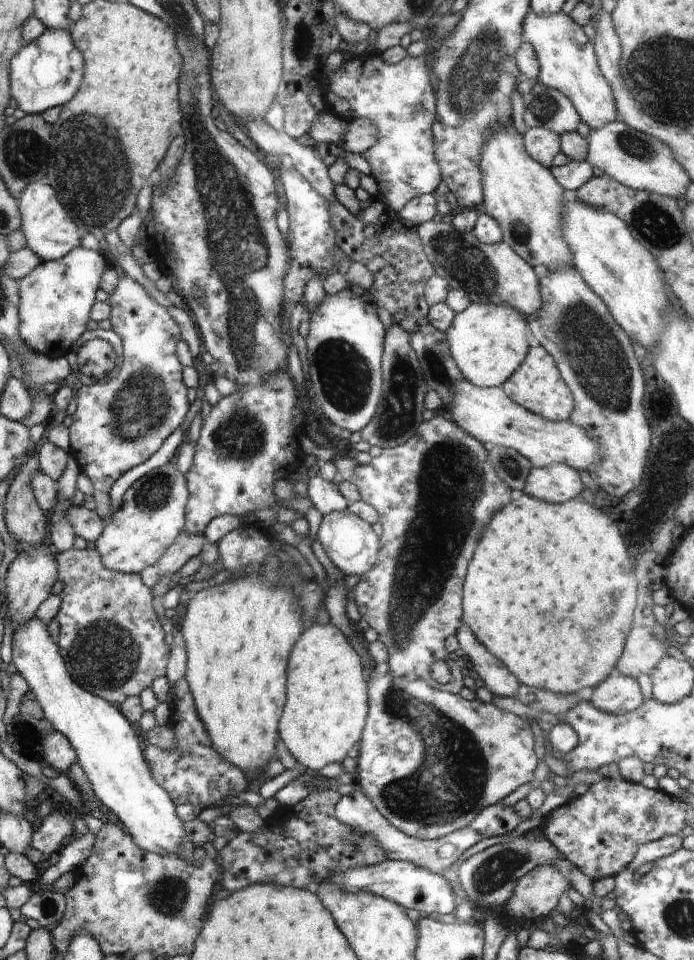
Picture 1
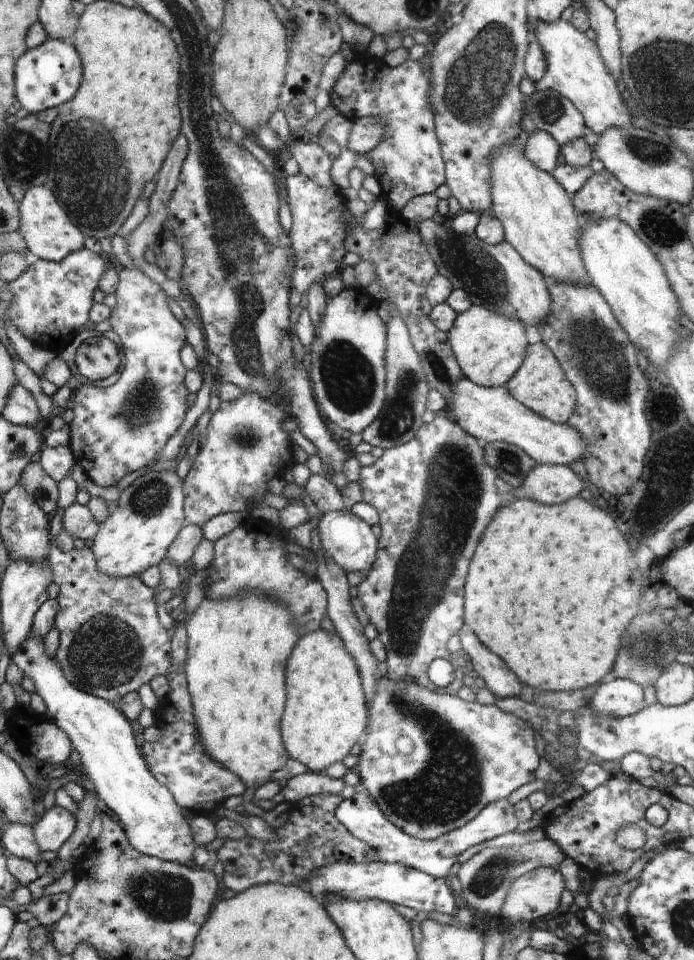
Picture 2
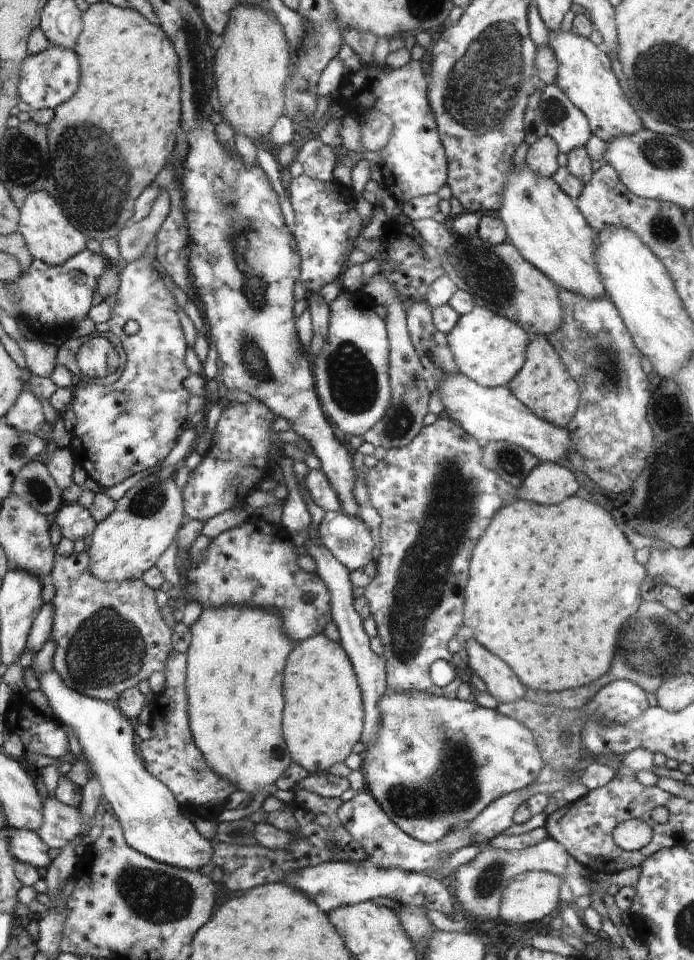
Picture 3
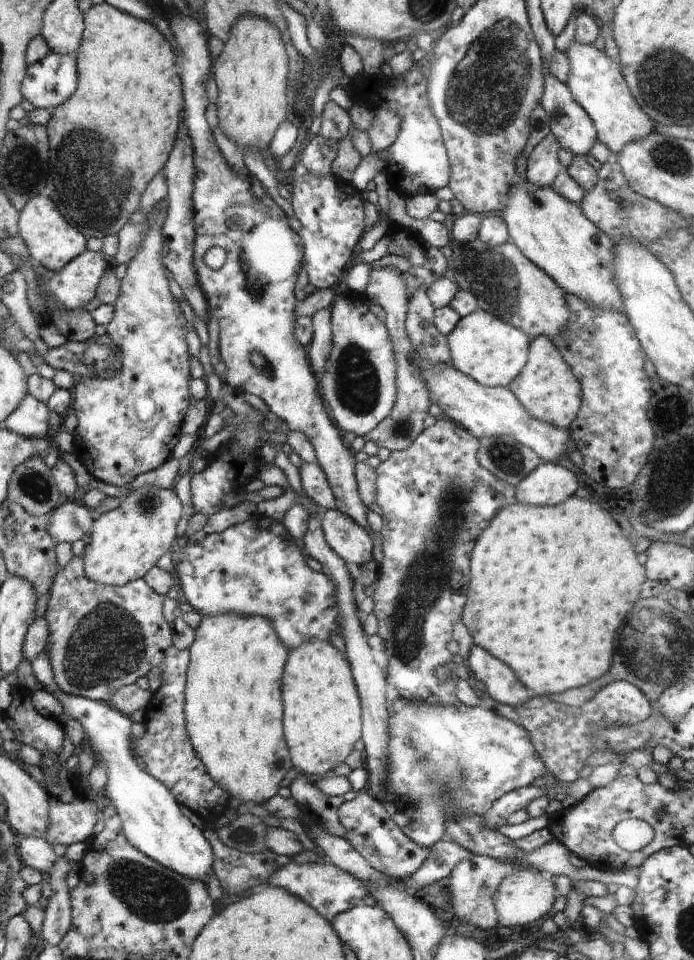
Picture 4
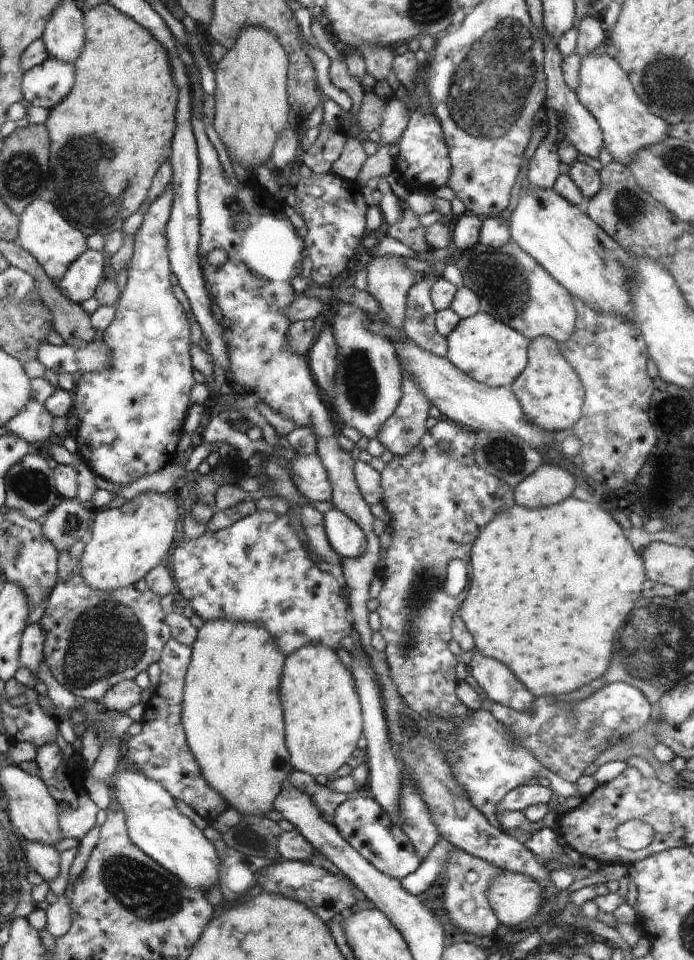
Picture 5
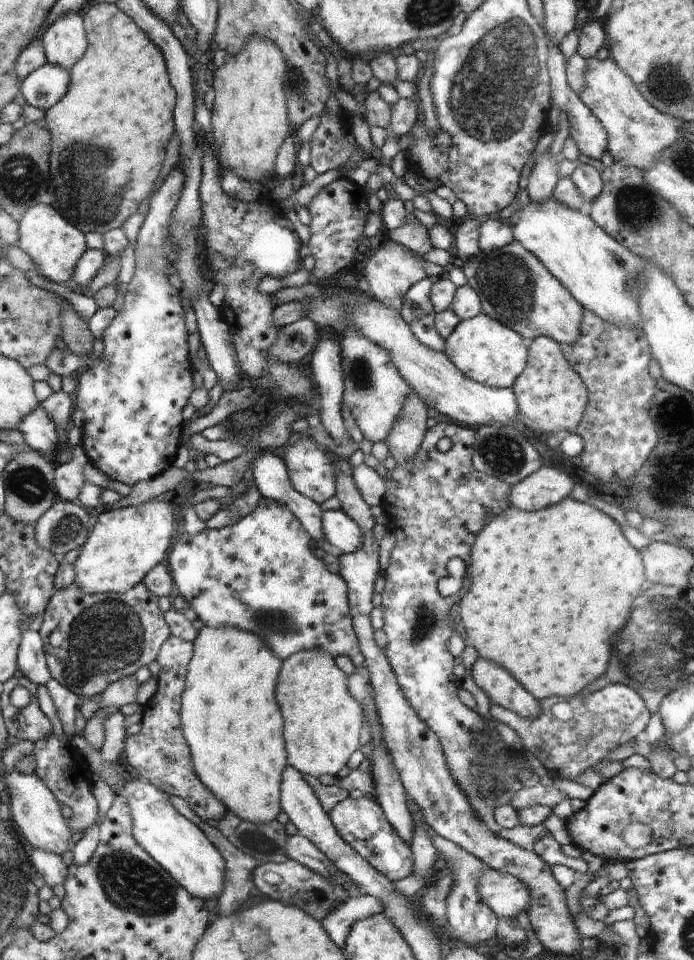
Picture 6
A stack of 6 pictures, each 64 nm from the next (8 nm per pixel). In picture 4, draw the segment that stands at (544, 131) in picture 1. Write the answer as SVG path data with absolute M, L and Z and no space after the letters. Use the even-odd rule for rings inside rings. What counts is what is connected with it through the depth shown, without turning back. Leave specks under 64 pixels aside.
M552 133L540 142L530 153L526 177L537 186L550 186L560 173L558 151L560 144Z

